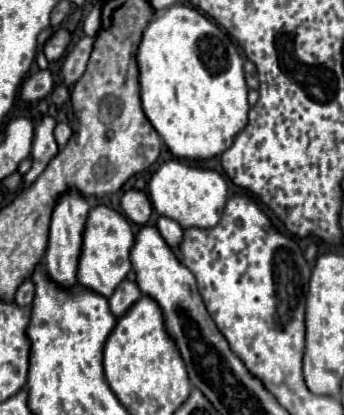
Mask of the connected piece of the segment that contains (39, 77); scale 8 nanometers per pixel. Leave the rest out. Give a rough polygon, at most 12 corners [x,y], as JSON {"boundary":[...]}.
{"boundary":[[39,71],[21,87],[23,101],[41,101],[53,91],[53,73]]}

